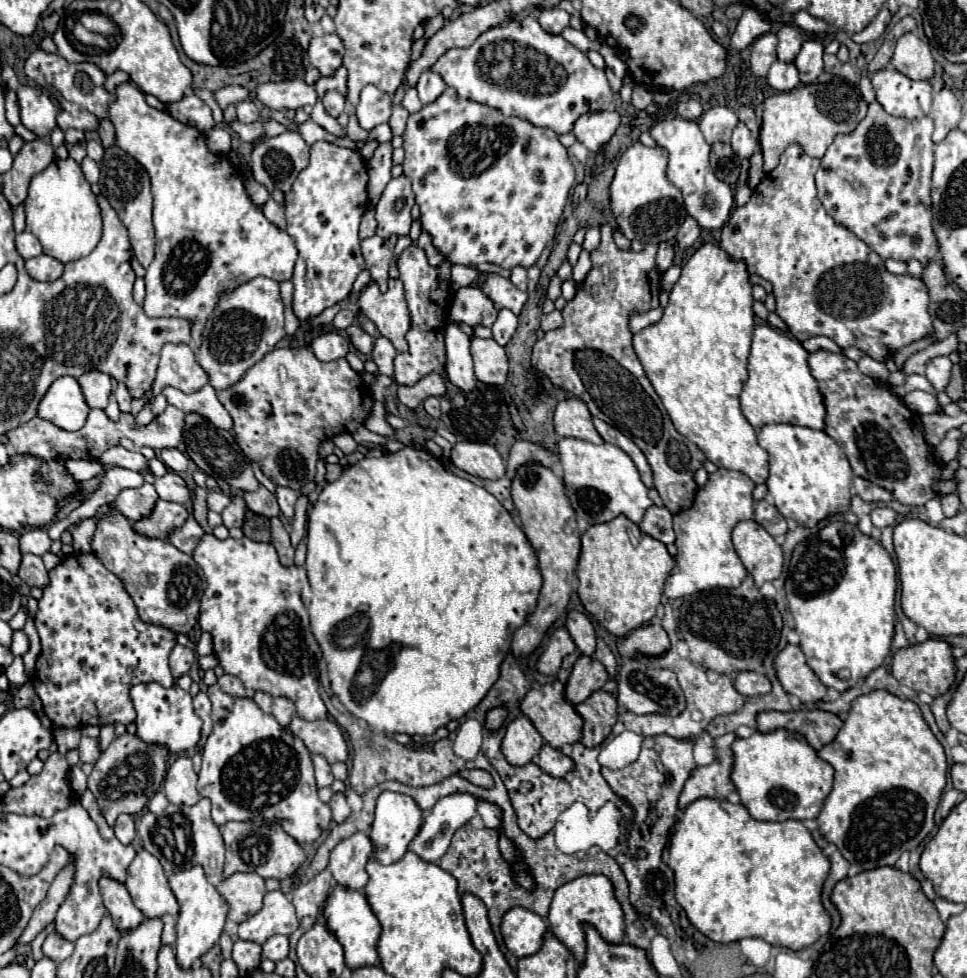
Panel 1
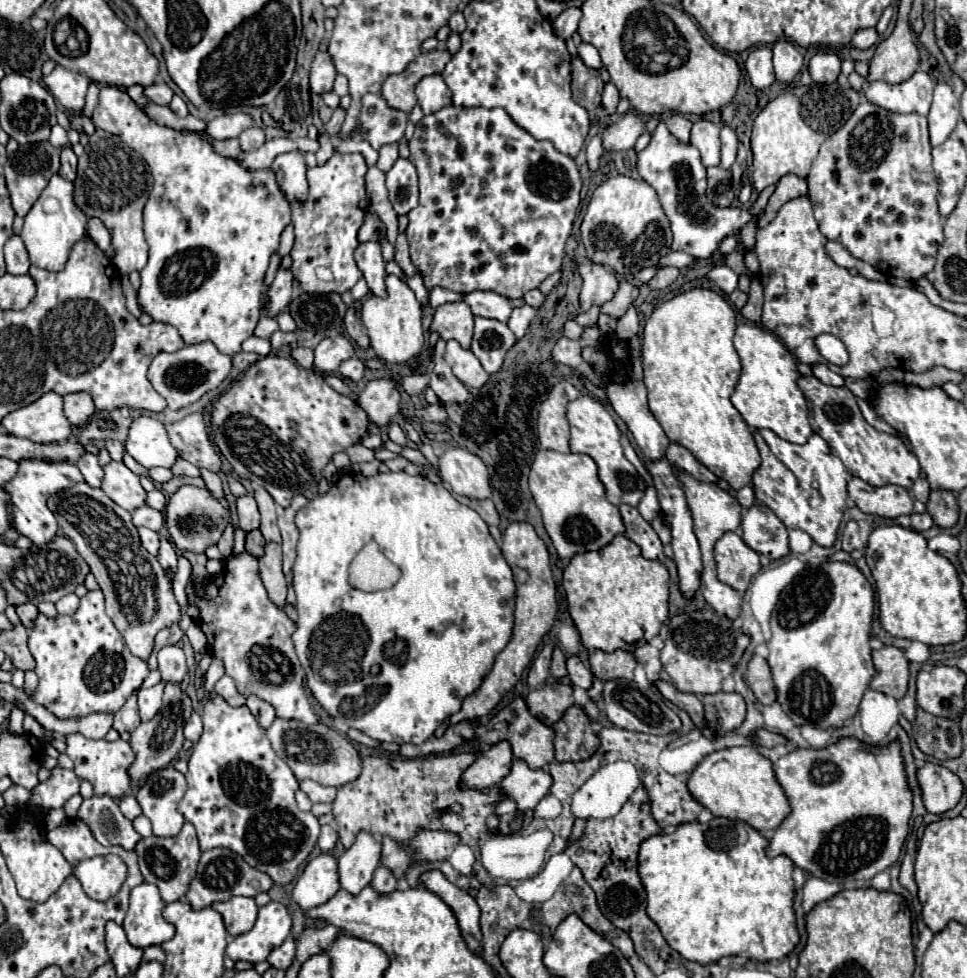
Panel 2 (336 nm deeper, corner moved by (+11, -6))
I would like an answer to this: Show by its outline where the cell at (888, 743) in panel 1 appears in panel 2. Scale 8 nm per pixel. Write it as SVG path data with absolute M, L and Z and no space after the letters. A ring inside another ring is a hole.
M845 737L825 749L793 749L773 763L773 771L789 799L791 813L773 831L765 851L769 857L785 855L795 863L795 867L829 883L847 883L855 879L869 881L899 859L913 811L913 795L907 787L899 743L881 747L875 753L875 749L857 739Z

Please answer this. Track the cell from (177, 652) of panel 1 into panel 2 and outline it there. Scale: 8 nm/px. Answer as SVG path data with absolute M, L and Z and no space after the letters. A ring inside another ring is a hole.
M179 645L163 647L157 653L157 661L159 661L159 671L161 671L161 677L165 683L183 681L183 677L187 673L187 665L185 665L185 653Z

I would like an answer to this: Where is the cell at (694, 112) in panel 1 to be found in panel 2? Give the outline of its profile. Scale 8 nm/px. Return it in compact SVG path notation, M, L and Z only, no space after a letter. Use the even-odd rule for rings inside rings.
M681 113L671 115L671 117L665 119L665 125L667 125L667 129L671 131L671 135L677 137L681 143L687 143L687 141L689 141L691 121L689 121L685 115L681 115Z

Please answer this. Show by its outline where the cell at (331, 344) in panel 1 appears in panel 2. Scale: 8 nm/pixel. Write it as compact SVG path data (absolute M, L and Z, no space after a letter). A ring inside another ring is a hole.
M325 337L317 347L315 347L315 369L323 375L335 373L341 365L341 361L351 359L355 355L353 343L345 337Z

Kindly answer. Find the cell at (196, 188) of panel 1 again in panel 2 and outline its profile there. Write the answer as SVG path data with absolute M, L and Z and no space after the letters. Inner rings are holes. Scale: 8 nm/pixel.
M101 87L101 93L99 93L99 103L93 111L93 123L95 127L103 129L103 131L109 131L117 137L121 137L123 143L127 143L133 151L137 151L145 161L147 165L151 167L151 173L153 173L153 179L155 179L155 185L149 193L149 199L147 199L147 205L145 205L145 211L143 211L143 221L145 221L145 239L149 243L149 263L141 269L141 287L139 287L139 303L141 303L141 309L145 313L149 313L155 321L161 321L161 323L169 323L173 325L185 343L203 343L203 341L213 341L217 345L219 351L225 351L227 355L235 355L241 351L241 343L253 335L253 329L257 325L257 319L261 315L261 289L263 289L263 279L265 279L265 271L269 267L269 259L273 253L277 253L279 249L279 239L281 239L281 233L283 229L291 223L291 207L283 195L283 191L279 189L277 181L275 181L275 173L271 169L263 169L263 171L249 171L249 169L243 169L237 161L233 159L227 159L227 157L221 157L215 153L213 145L209 139L205 139L201 133L191 133L191 131L175 131L171 127L163 127L163 125L157 125L155 121L151 121L145 111L119 87Z

